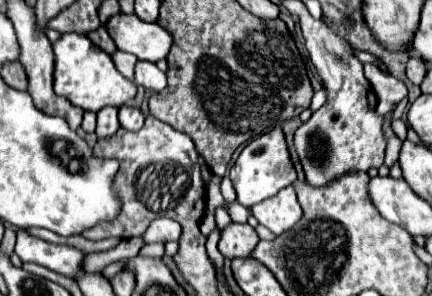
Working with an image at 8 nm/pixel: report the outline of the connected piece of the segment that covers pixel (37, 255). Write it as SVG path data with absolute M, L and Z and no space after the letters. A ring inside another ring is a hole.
M18 231L16 255L24 263L36 263L66 277L76 277L82 263L82 253L78 249L48 243L44 239L28 235L26 231Z

